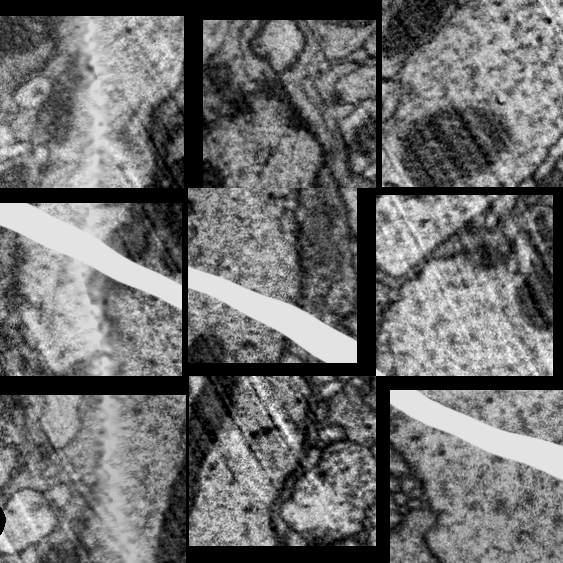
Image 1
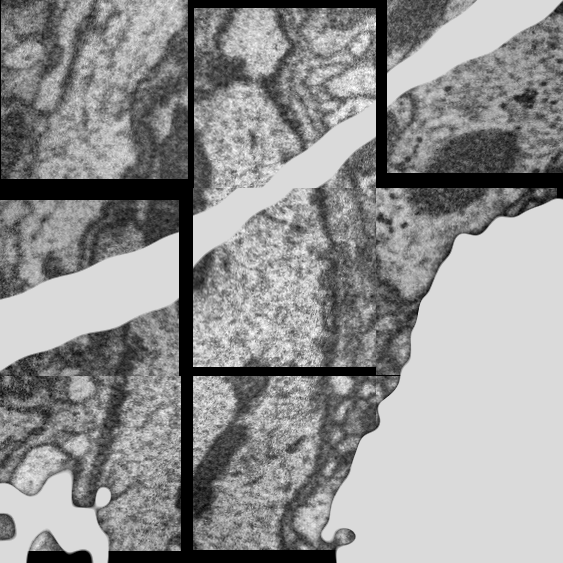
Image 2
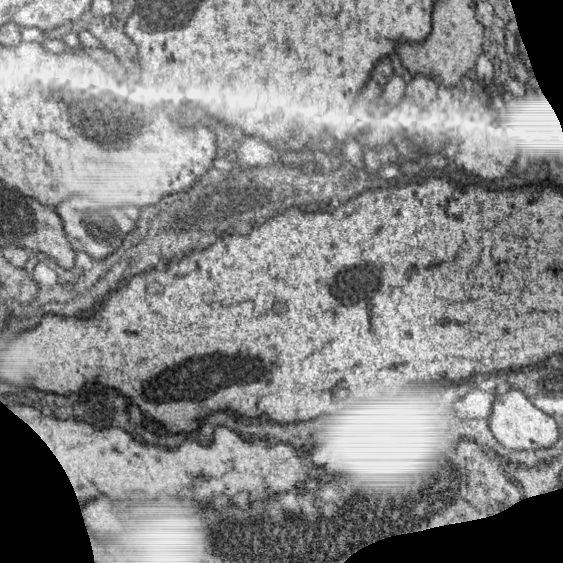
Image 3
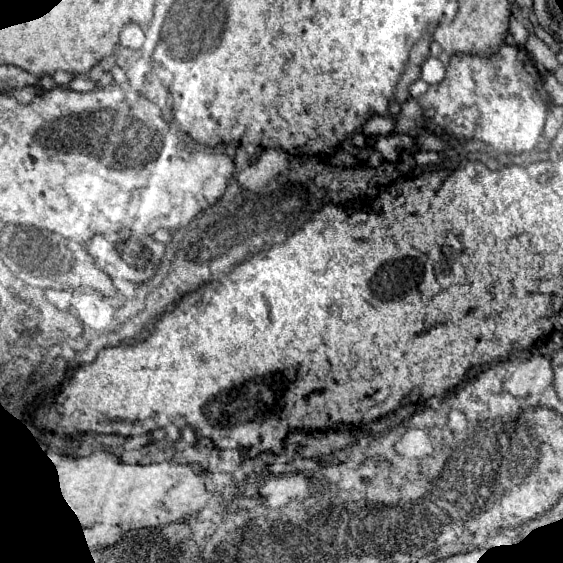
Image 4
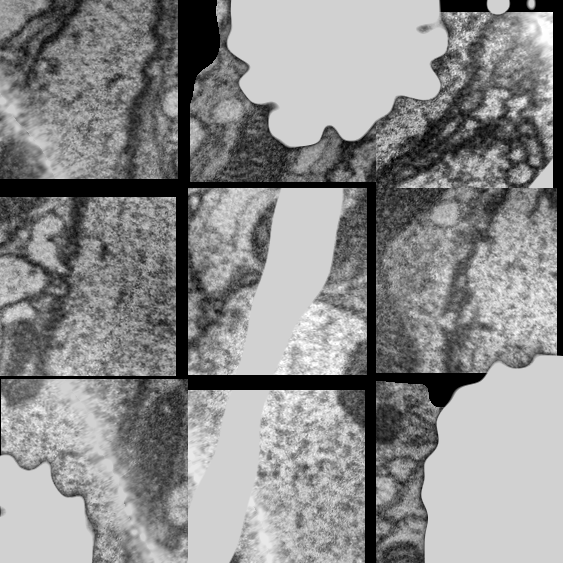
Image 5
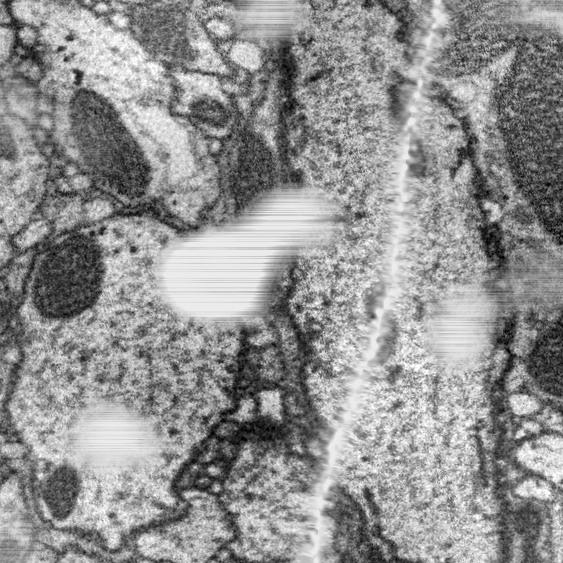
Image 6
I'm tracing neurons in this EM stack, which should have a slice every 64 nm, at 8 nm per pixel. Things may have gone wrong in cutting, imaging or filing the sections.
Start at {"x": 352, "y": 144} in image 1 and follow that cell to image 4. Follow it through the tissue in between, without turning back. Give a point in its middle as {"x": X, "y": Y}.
{"x": 129, "y": 255}

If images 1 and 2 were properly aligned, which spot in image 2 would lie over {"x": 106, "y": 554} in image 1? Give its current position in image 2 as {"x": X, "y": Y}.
{"x": 113, "y": 508}

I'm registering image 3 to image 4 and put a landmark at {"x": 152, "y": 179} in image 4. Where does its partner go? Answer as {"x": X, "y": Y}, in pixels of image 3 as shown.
{"x": 122, "y": 150}

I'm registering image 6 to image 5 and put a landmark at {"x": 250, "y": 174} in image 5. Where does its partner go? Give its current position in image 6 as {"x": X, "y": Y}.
{"x": 557, "y": 179}

